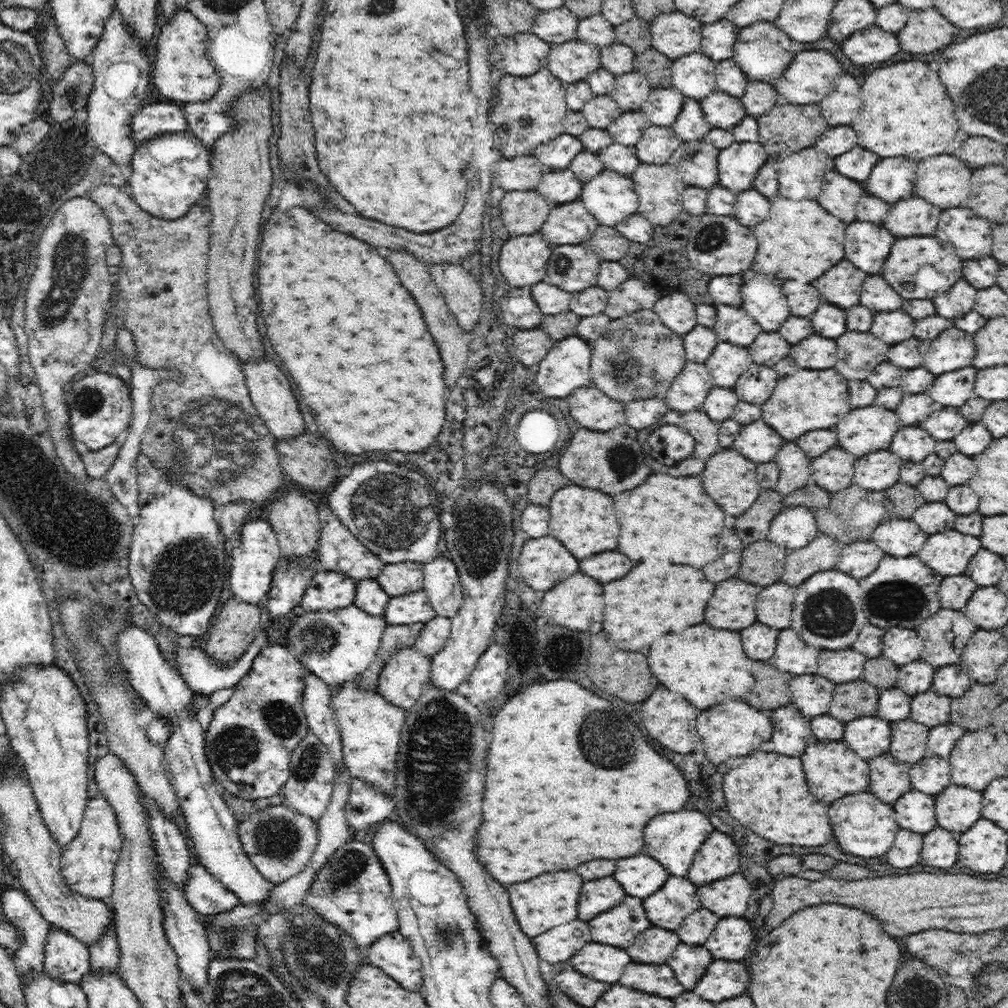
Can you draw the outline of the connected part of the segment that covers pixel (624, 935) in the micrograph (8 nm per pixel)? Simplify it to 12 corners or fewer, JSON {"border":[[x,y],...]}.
{"border":[[643,899],[622,904],[590,922],[594,942],[628,948],[651,926]]}

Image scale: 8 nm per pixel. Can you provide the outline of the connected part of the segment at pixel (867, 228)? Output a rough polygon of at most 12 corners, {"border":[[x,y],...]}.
{"border":[[856,220],[846,228],[846,258],[878,274],[895,236]]}

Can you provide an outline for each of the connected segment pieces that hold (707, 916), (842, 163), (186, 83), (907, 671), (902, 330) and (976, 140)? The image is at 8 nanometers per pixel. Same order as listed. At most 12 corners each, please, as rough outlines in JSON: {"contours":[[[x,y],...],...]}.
{"contours":[[[700,907],[677,935],[684,944],[704,945],[720,917]],[[862,146],[835,157],[835,170],[864,184],[880,158]],[[176,11],[156,42],[152,82],[176,104],[204,102],[222,81],[207,28]],[[923,658],[899,667],[896,686],[911,698],[932,689]],[[902,308],[880,312],[870,328],[890,345],[908,340],[914,318]],[[968,136],[956,150],[972,170],[1004,162],[1007,146]]]}

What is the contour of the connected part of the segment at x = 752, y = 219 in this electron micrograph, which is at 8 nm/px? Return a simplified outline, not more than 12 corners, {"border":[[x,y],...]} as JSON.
{"border":[[750,188],[736,195],[733,217],[754,228],[768,218],[768,198]]}

